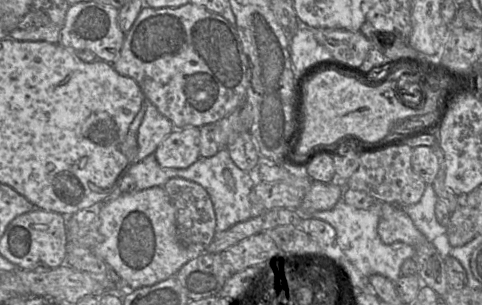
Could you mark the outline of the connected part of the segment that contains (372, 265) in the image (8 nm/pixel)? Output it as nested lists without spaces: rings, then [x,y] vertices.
[[[342,198],[336,203],[336,205],[325,211],[301,211],[299,210],[299,216],[303,219],[319,219],[329,223],[336,231],[335,243],[339,248],[339,252],[342,253],[350,263],[357,269],[357,271],[364,277],[368,278],[371,275],[379,274],[392,282],[396,282],[401,275],[401,265],[408,259],[414,257],[414,249],[404,242],[394,242],[387,245],[382,242],[378,234],[379,215],[376,209],[357,209],[348,205]]]

